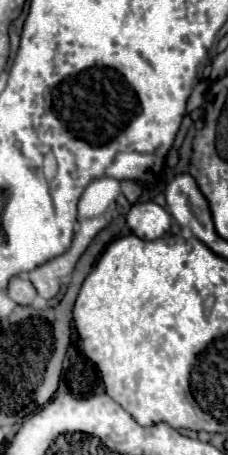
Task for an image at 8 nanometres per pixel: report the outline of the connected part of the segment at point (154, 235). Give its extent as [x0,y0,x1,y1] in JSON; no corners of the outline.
[126,201,170,239]

